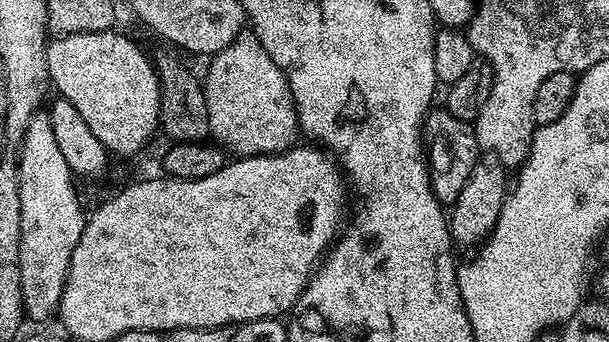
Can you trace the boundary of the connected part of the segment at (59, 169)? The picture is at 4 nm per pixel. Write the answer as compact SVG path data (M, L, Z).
M38 113L33 116L31 125L27 125L21 137L21 146L16 152L19 169L19 261L21 270L21 292L25 302L25 314L30 320L45 323L58 314L63 297L63 289L67 281L67 273L71 265L71 253L75 253L75 245L79 245L79 237L85 228L87 211L81 208L81 199L77 196L75 176L55 142L55 133L51 130L48 114Z

